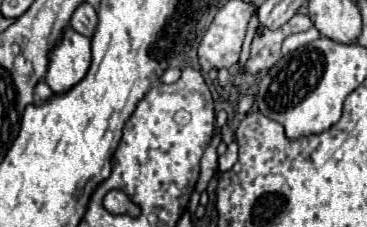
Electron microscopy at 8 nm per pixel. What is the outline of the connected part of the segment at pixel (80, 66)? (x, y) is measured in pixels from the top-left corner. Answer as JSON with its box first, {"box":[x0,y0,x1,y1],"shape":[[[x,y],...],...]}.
{"box":[45,28,91,94],"shape":[[[65,28],[63,40],[49,54],[49,70],[45,76],[47,86],[55,94],[69,92],[89,72],[91,64],[91,40]]]}

